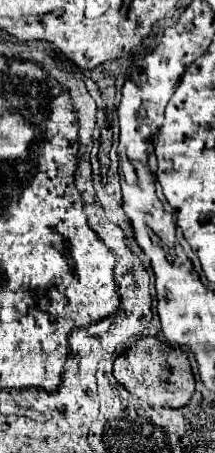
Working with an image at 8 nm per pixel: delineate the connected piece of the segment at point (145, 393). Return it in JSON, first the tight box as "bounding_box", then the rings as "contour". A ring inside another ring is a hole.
{"bounding_box":[114,338,194,408],"contour":[[[140,338],[134,346],[126,348],[114,362],[114,378],[134,396],[160,408],[186,406],[194,394],[194,374],[188,356],[172,344],[158,338]]]}

